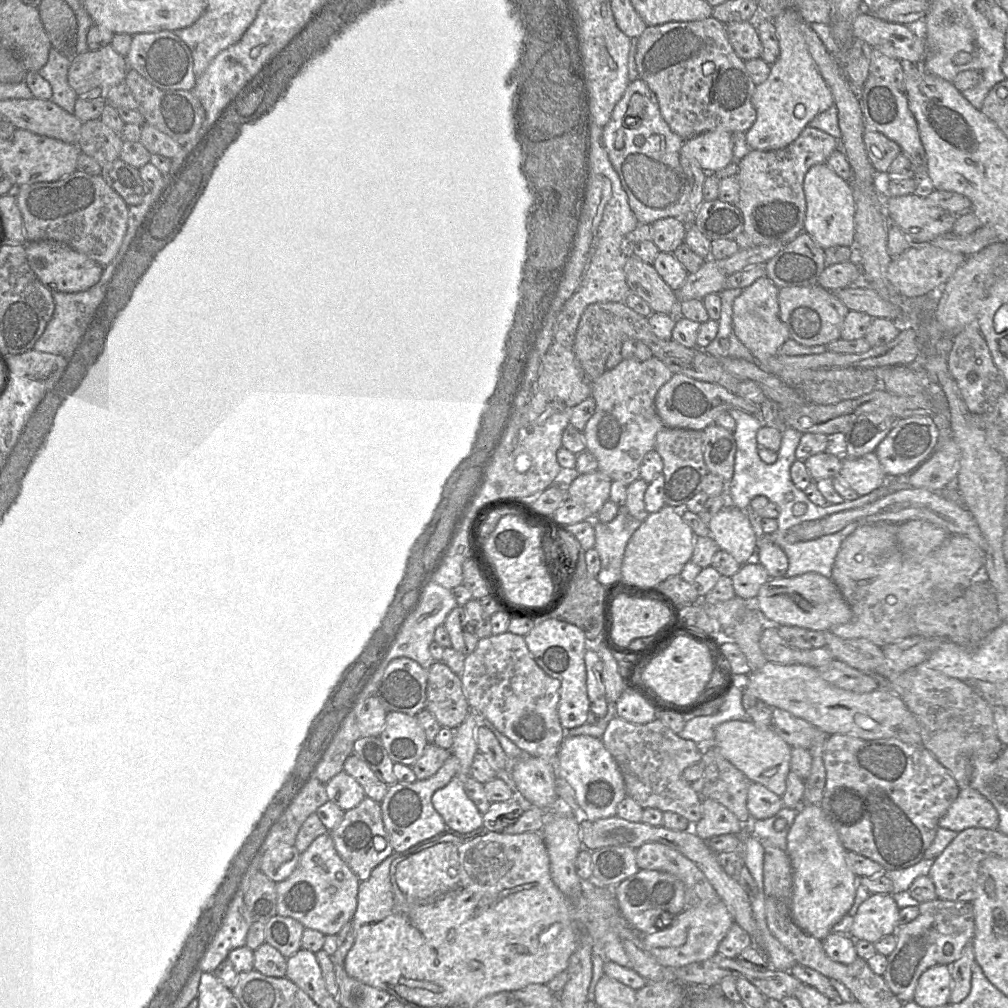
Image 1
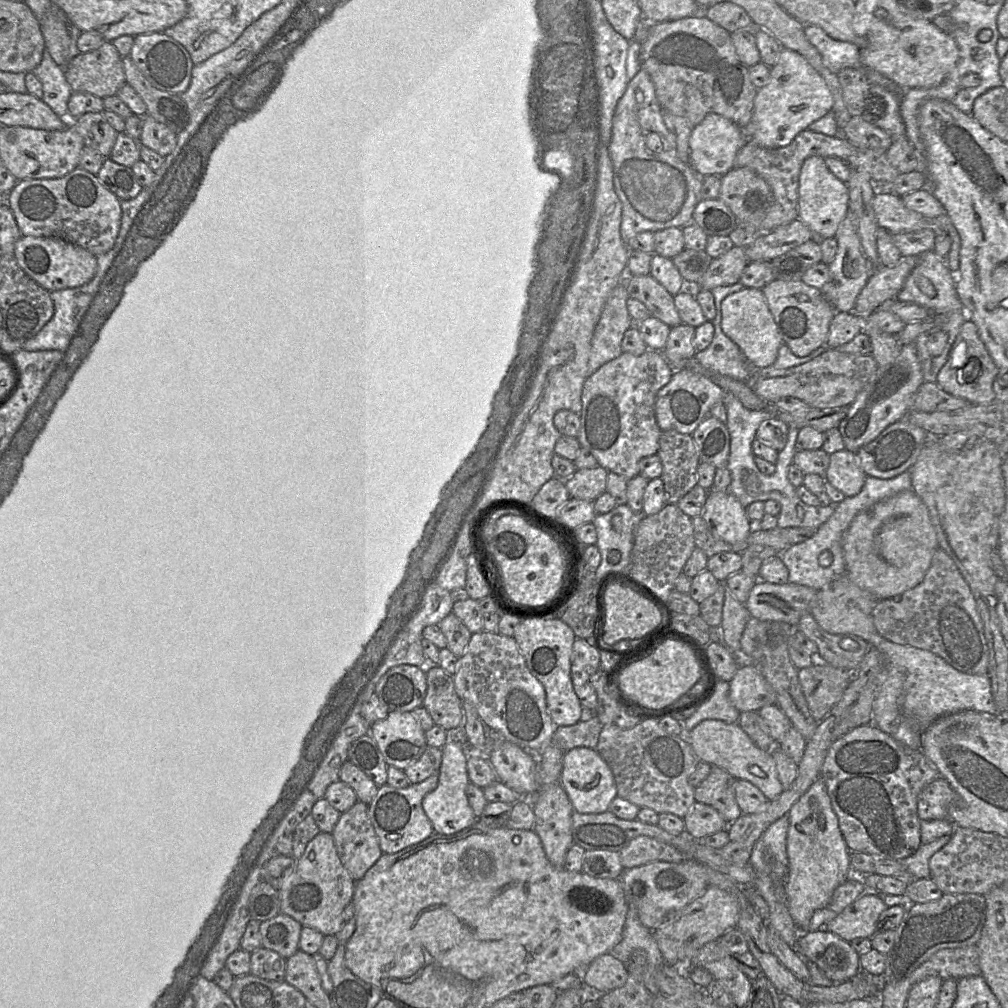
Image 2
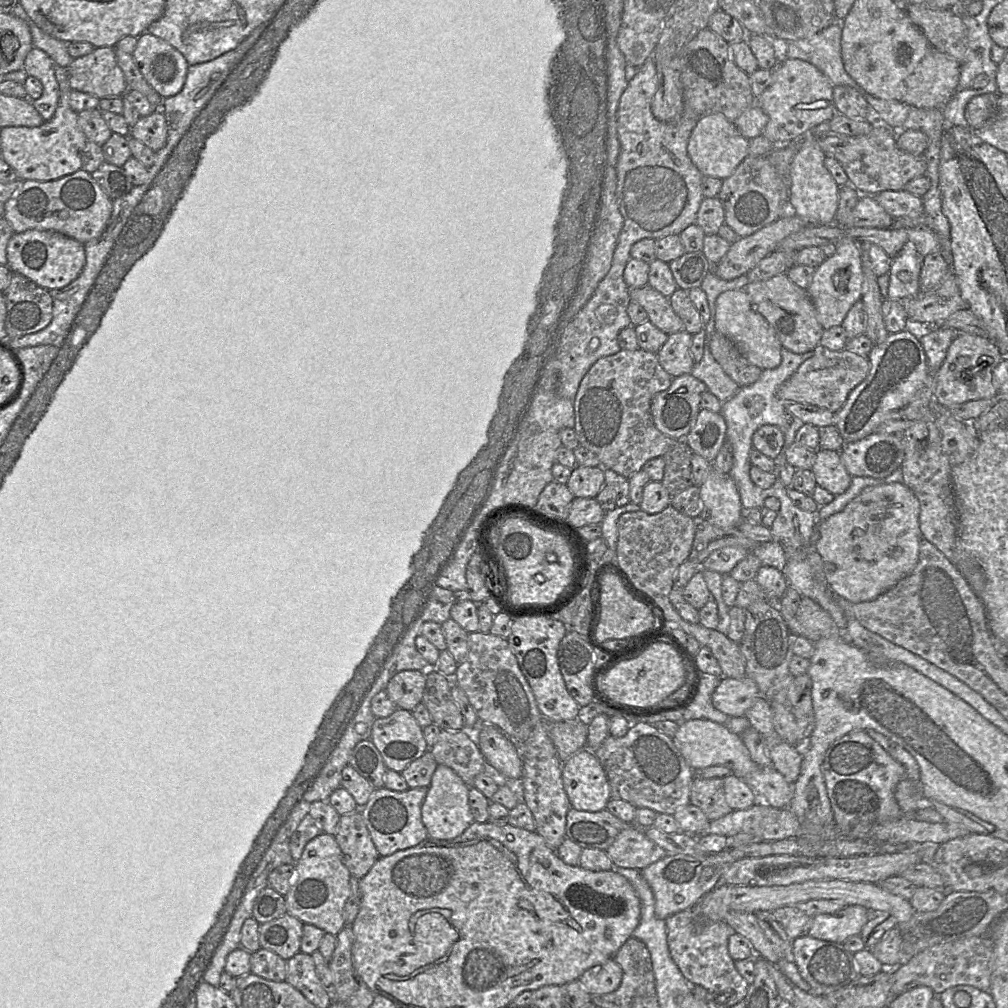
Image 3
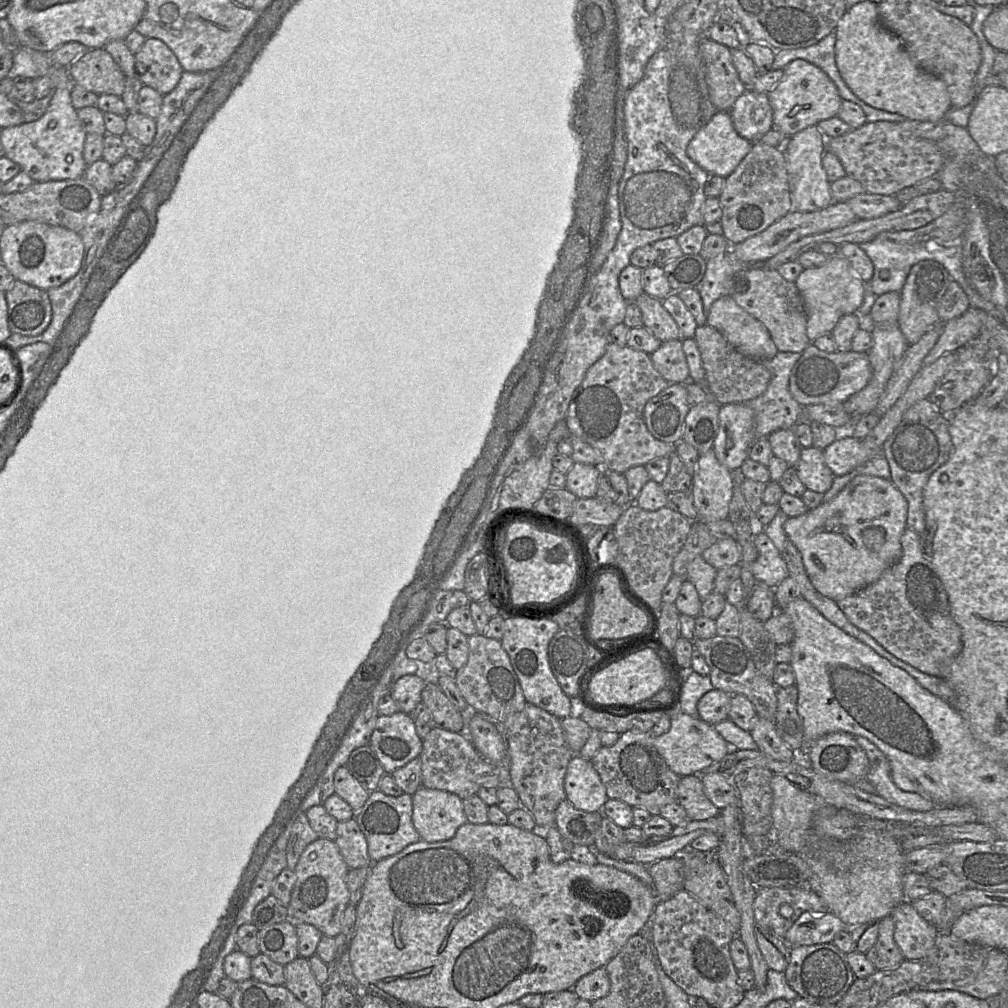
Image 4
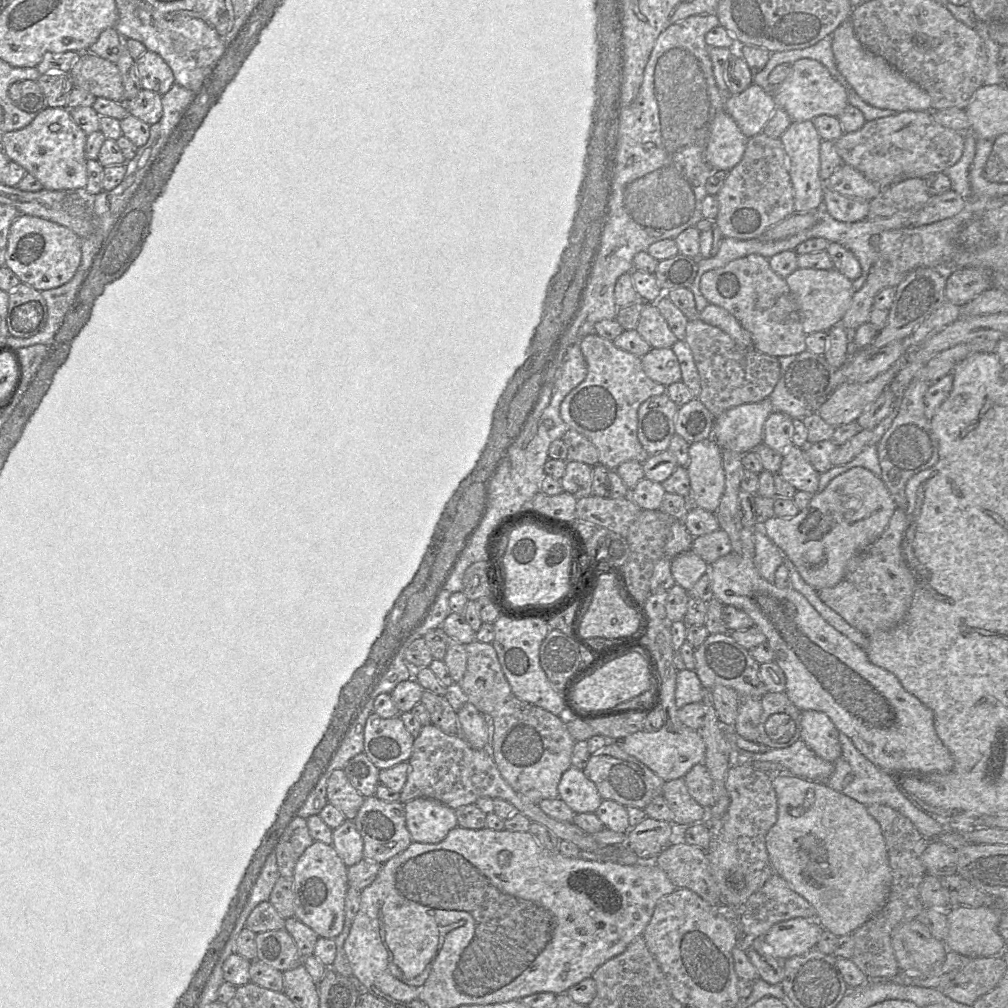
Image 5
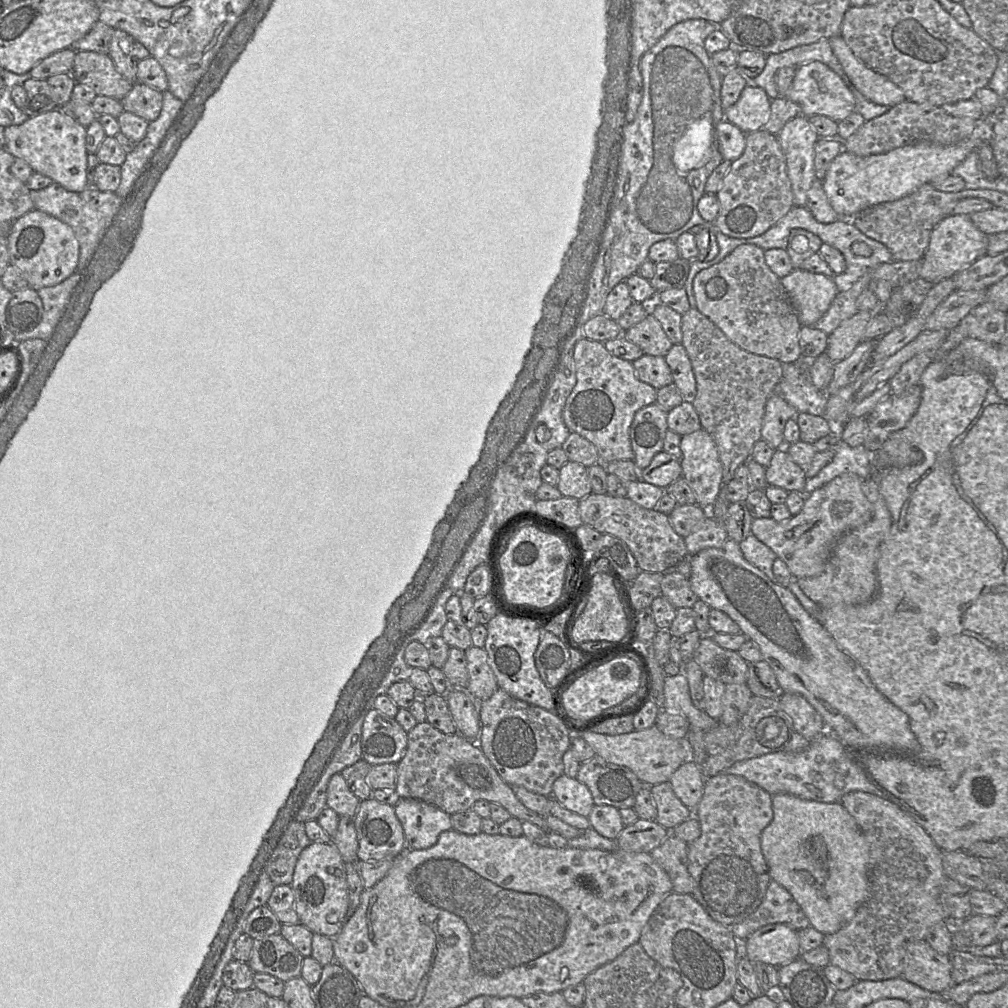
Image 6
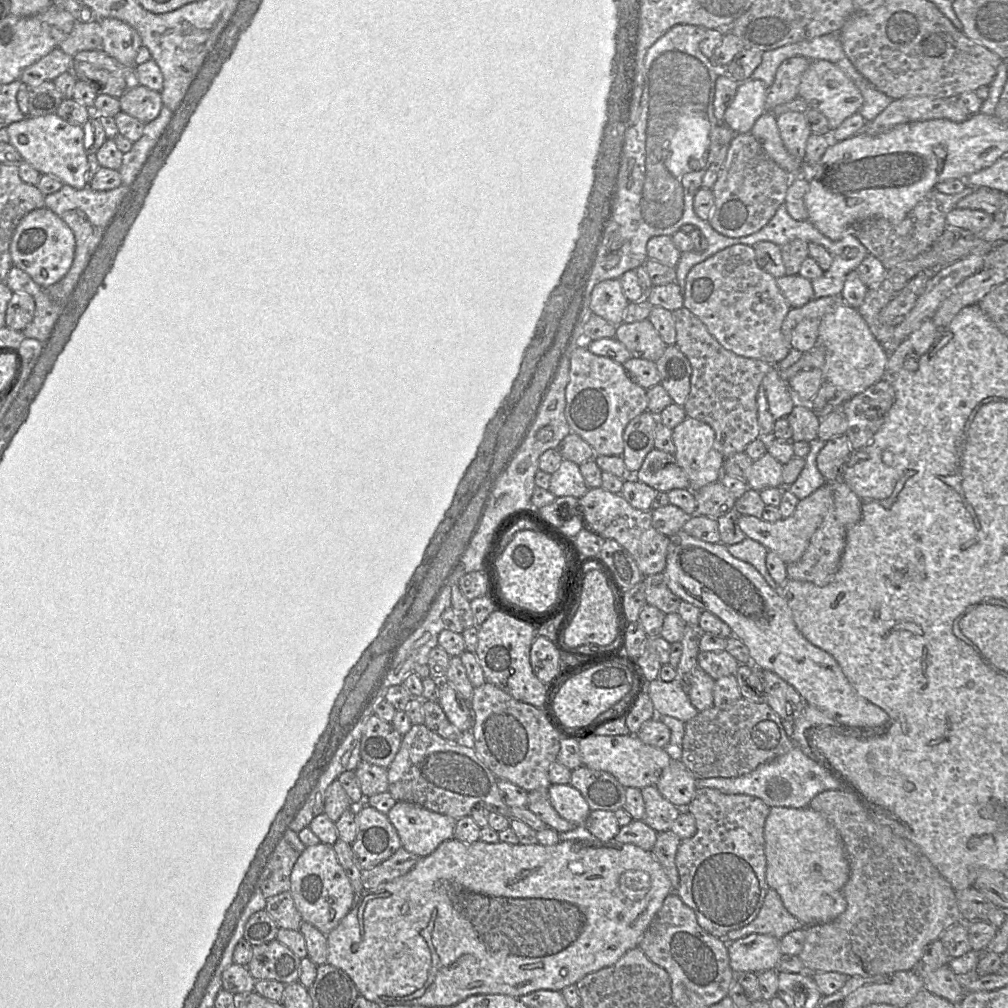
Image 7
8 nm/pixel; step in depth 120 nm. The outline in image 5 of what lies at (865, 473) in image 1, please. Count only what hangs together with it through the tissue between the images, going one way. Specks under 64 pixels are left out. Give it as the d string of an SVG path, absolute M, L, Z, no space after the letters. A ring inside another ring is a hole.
M791 445L782 453L778 474L797 491L817 493L820 473L811 465L803 448Z

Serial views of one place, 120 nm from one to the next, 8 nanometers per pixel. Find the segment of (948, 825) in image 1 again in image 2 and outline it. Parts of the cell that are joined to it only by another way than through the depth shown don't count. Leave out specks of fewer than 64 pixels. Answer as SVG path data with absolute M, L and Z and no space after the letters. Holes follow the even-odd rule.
M938 778L928 784L919 794L917 814L920 820L948 819L948 807L956 795L943 778Z

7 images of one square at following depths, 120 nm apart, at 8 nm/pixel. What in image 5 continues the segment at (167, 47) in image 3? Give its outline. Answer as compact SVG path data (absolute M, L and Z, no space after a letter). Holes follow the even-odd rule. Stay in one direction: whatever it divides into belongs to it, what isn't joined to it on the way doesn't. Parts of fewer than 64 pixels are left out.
M146 50L135 61L142 88L163 95L175 83L171 68L157 53Z

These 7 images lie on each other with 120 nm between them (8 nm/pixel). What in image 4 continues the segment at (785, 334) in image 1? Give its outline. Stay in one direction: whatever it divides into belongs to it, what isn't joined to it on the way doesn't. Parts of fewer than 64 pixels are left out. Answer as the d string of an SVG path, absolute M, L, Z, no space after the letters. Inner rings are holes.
M729 295L712 304L706 321L747 357L769 361L779 352L764 324L742 309Z

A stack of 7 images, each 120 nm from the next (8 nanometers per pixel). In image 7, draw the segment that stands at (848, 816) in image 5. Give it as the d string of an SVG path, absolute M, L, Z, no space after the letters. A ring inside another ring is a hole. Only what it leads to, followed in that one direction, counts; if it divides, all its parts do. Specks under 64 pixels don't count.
M772 807L764 824L766 882L804 926L829 923L847 908L842 888L850 875L843 841L833 824L809 807Z

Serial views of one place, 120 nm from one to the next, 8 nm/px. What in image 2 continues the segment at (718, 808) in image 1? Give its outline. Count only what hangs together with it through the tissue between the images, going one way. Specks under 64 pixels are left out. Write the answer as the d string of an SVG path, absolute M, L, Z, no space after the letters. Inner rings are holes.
M695 802L688 813L683 817L685 830L688 835L697 840L725 830L728 823L713 807Z

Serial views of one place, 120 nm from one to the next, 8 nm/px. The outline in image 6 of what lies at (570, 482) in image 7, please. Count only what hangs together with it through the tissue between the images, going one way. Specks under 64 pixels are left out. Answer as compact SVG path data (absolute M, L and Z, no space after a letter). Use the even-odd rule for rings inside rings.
M567 461L559 469L559 480L556 487L562 496L583 499L592 493L587 468L577 462Z

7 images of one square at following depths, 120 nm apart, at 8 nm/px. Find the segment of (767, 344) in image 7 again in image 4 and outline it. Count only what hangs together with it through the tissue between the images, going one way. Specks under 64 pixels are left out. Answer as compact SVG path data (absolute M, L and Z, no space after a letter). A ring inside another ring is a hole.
M754 268L737 272L729 280L728 295L731 296L742 309L764 324L779 352L802 353L811 343L807 336L807 313L803 298L795 283L784 279L777 270Z

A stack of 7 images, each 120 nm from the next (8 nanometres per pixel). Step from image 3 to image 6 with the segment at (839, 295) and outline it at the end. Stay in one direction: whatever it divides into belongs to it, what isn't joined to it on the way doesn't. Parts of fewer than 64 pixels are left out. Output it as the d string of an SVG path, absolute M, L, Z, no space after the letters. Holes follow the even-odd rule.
M801 268L780 279L802 326L813 326L827 312L839 292L832 277Z

